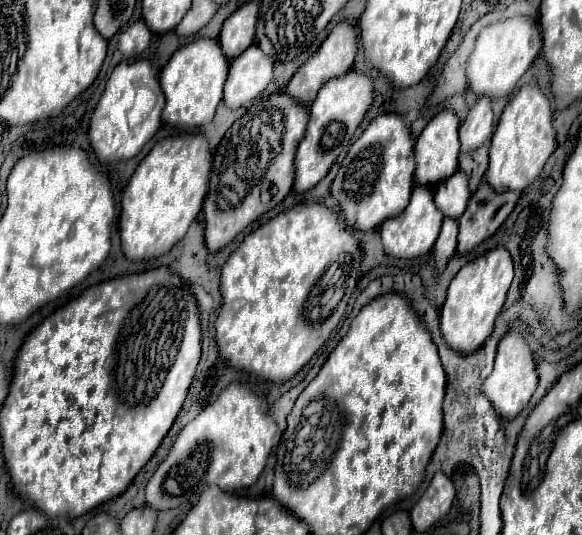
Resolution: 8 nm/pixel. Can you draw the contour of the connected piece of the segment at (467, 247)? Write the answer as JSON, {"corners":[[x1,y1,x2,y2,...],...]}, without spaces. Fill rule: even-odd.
{"corners":[[482,183,472,195,466,213,460,217,460,235,458,235,458,253,464,255,480,245,484,239,496,233,496,229,512,213,520,193,504,191,496,193,488,183]]}

